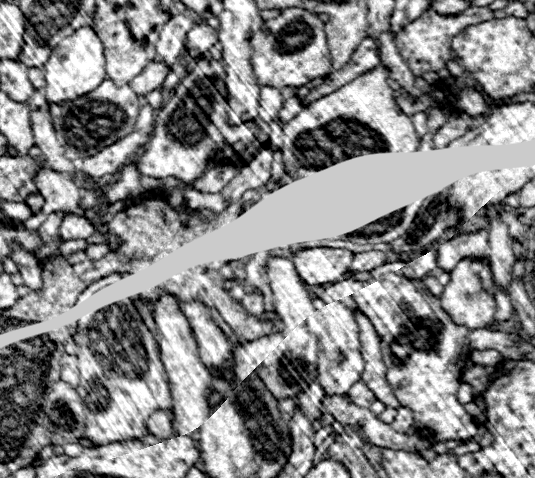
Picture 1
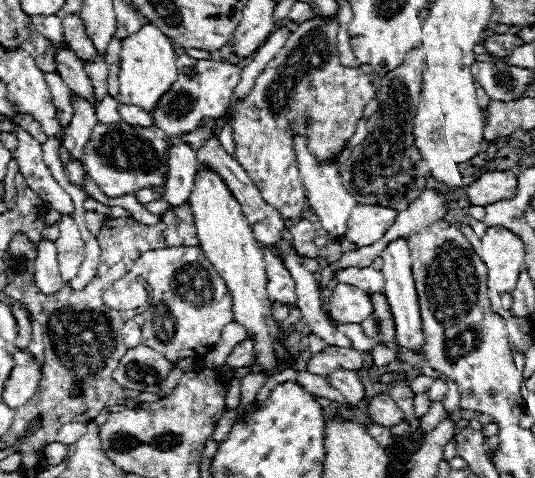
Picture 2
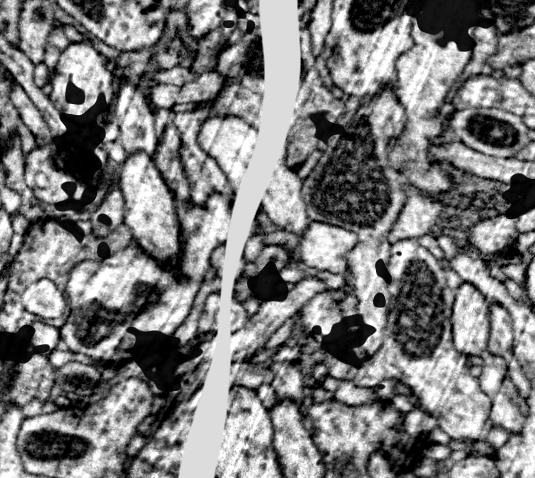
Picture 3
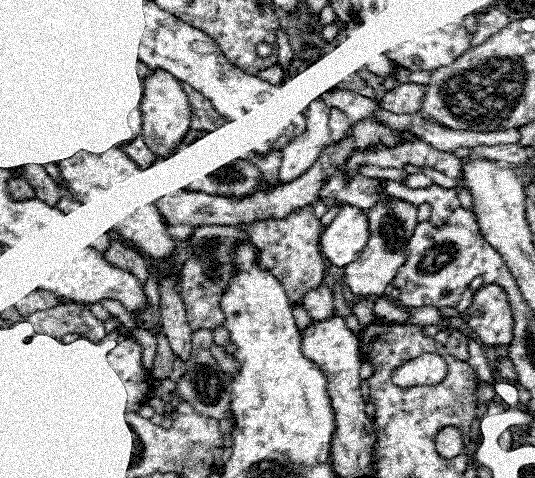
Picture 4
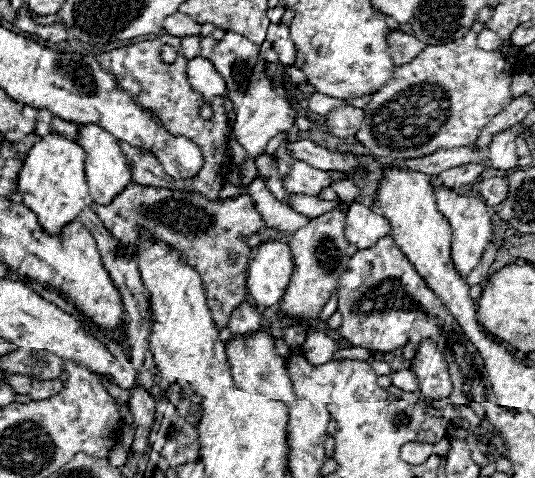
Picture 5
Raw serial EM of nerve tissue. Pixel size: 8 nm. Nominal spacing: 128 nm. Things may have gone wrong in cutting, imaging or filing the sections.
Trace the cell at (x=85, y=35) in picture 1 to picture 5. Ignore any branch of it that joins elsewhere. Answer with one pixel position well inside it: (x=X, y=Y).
(x=53, y=183)

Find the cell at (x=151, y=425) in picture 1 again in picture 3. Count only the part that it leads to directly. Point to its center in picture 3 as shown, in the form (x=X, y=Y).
(x=237, y=347)

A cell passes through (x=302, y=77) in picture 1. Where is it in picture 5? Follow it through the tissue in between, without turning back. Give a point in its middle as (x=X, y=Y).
(x=341, y=39)

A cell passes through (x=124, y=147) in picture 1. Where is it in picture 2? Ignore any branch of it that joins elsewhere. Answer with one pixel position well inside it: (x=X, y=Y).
(x=182, y=160)

